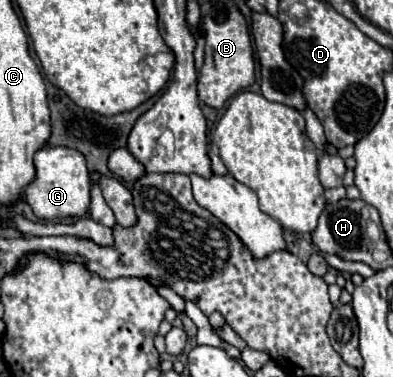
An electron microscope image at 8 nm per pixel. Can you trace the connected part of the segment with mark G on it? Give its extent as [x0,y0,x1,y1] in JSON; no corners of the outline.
[24,147,90,219]

